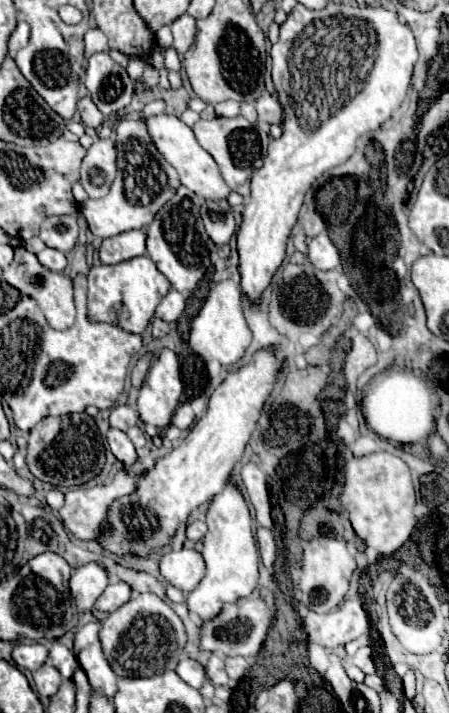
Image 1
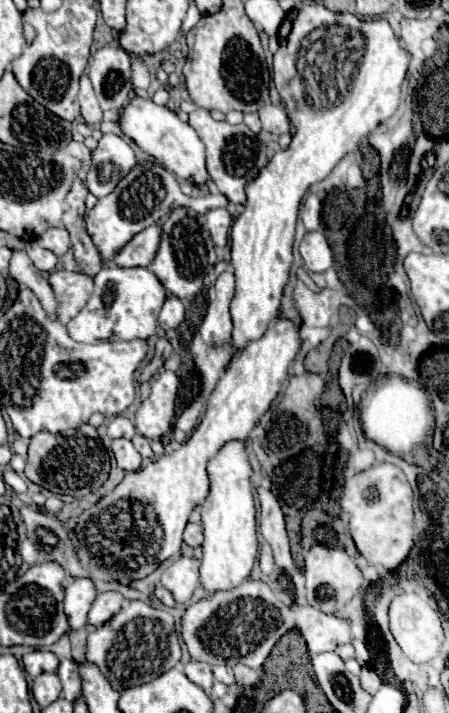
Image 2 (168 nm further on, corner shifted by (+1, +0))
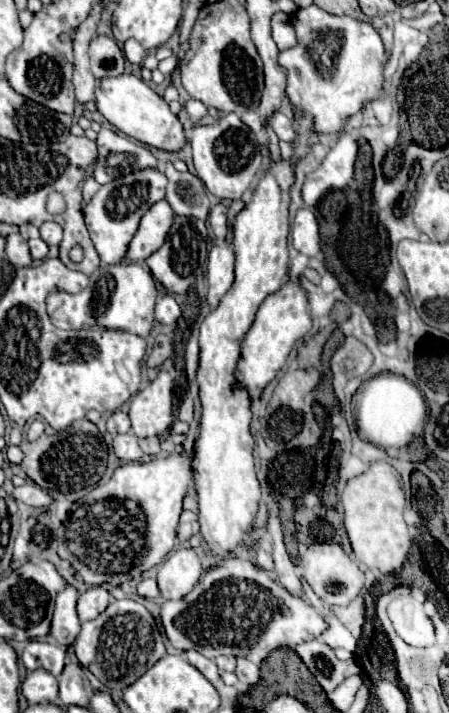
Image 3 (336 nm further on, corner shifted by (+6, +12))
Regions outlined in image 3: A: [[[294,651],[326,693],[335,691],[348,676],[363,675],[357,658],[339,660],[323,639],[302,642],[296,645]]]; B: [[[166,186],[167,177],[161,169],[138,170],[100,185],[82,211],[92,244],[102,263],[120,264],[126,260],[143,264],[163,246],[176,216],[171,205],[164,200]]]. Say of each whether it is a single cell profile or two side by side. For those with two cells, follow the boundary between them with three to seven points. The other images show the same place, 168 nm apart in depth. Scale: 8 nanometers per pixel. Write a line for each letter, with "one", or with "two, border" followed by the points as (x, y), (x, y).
A: one
B: two, border (163, 199), (159, 199), (140, 218), (137, 229), (128, 243), (125, 259)

